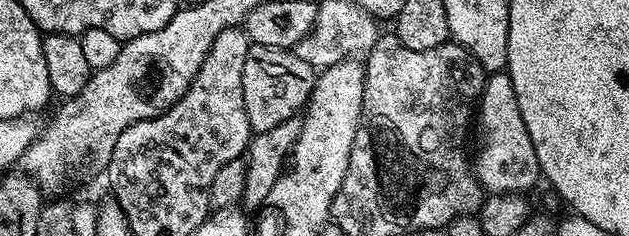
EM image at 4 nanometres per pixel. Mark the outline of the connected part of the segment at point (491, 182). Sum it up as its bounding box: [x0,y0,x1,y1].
[475,71,541,194]

